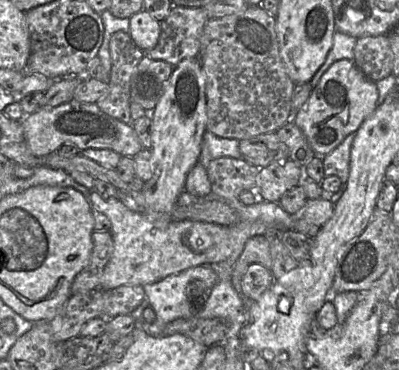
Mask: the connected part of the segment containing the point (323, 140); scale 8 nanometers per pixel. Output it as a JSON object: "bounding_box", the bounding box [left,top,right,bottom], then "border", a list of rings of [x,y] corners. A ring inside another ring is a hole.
{"bounding_box":[290,59,379,157],"border":[[[341,59],[334,62],[322,75],[308,100],[293,114],[290,121],[302,130],[316,156],[324,157],[349,134],[355,133],[378,105],[379,91],[376,82],[367,78],[353,60]]]}

